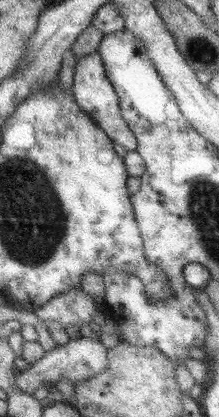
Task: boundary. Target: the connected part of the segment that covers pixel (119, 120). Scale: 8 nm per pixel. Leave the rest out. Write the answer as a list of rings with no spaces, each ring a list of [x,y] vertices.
[[[98,52],[82,56],[76,63],[75,76],[73,83],[73,97],[78,105],[96,123],[113,142],[122,145],[126,151],[136,151],[137,139],[131,128],[123,119],[119,98],[113,85],[107,80],[101,56]]]

